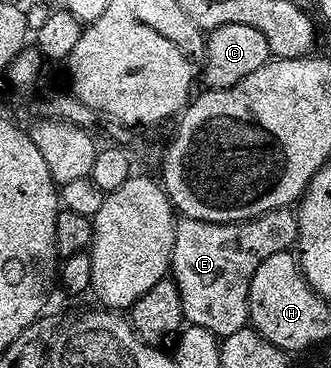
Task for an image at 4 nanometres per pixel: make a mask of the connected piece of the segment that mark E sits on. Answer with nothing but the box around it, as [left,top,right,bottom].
[170,207,300,337]

